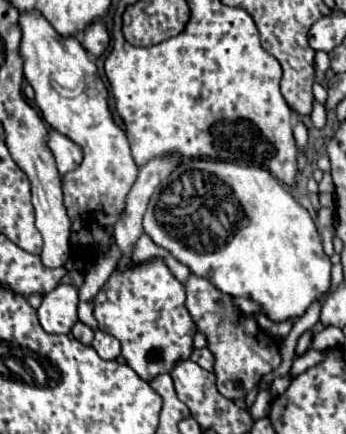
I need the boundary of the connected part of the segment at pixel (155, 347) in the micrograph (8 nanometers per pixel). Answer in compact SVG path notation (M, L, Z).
M154 257L152 261L132 265L126 271L114 271L94 297L94 317L98 321L98 327L104 333L114 335L122 343L122 357L144 381L152 381L156 375L170 373L180 359L182 361L188 359L190 353L194 351L192 339L196 333L196 323L184 305L184 299L186 299L184 291L186 291L184 283L180 283L172 275L164 259Z

